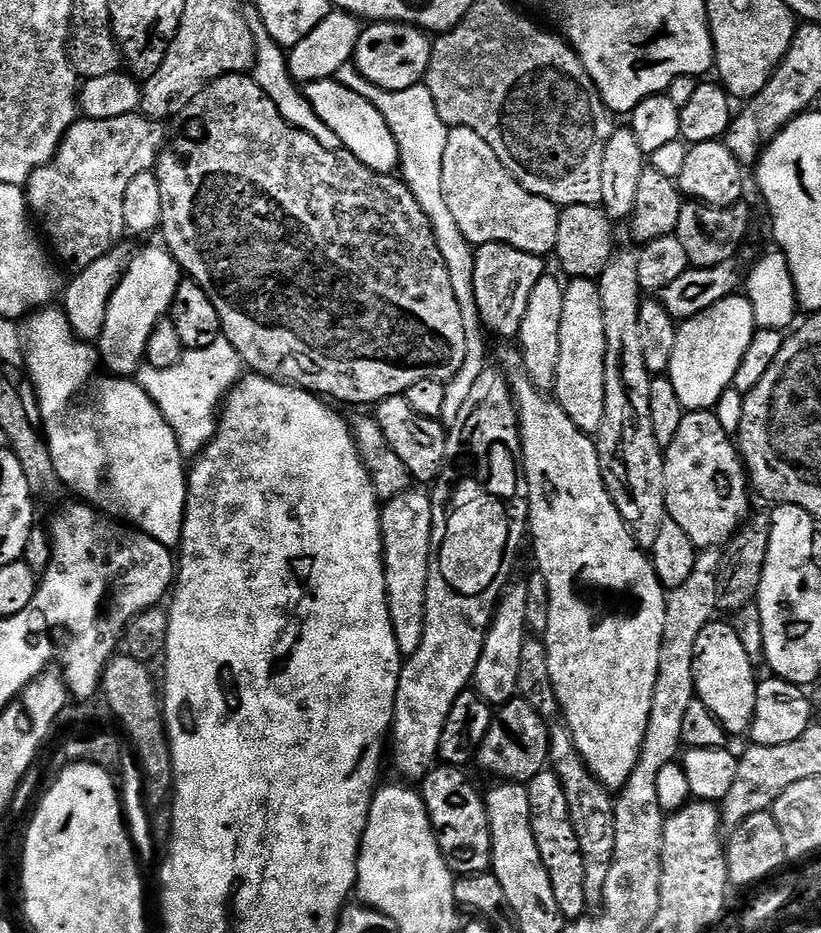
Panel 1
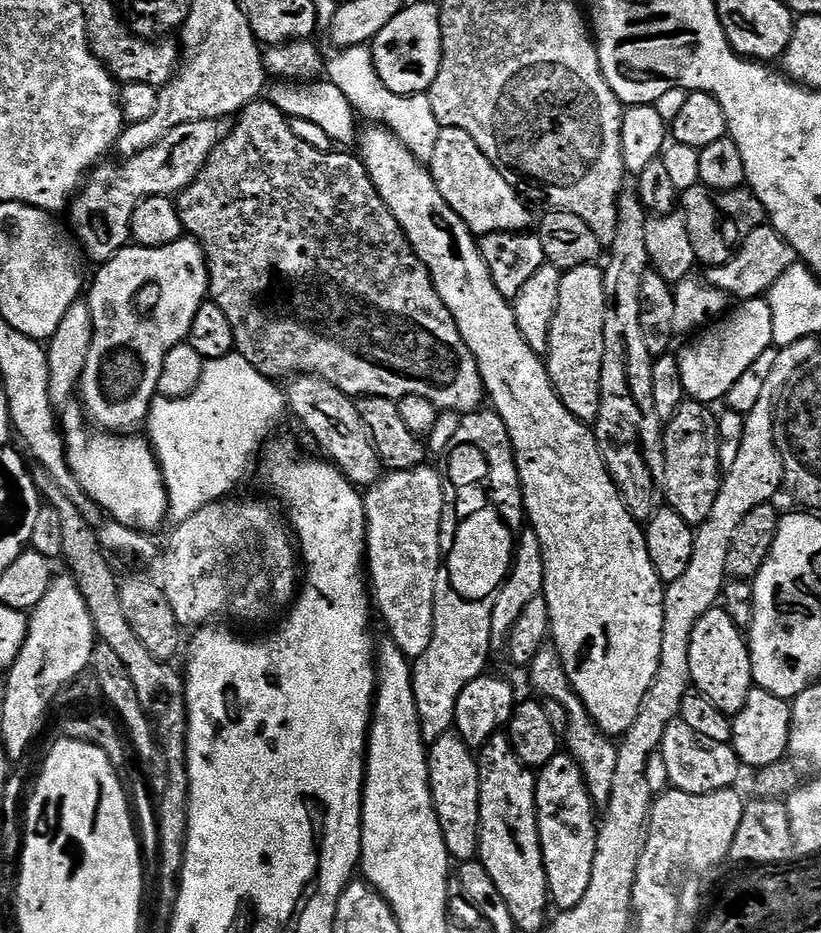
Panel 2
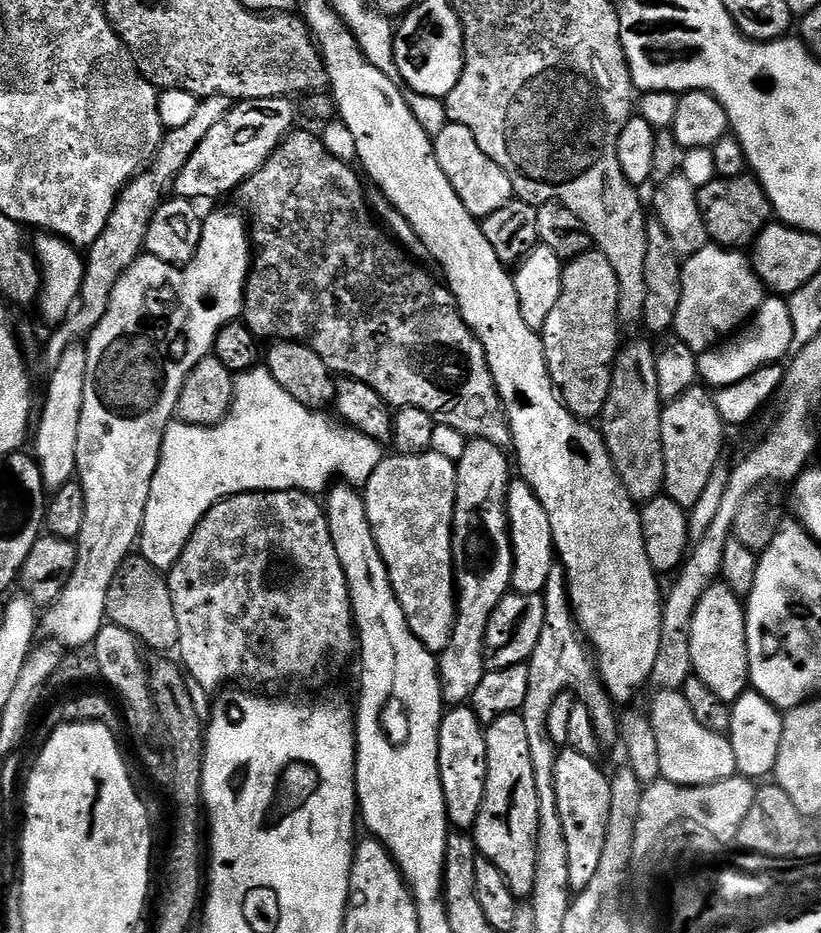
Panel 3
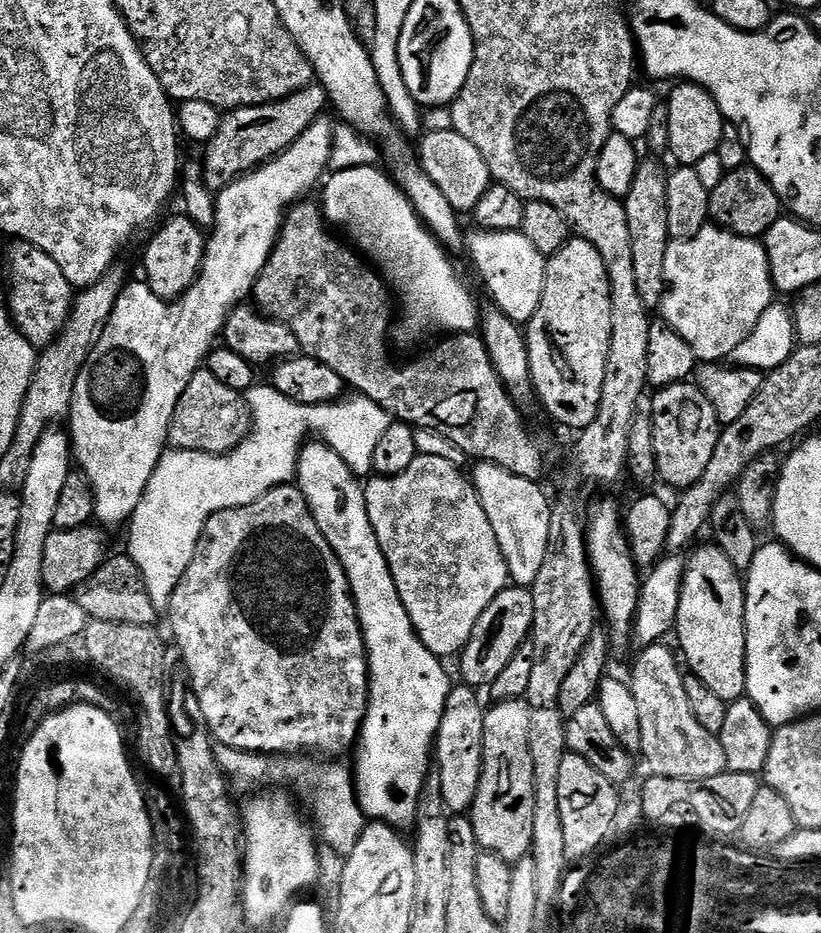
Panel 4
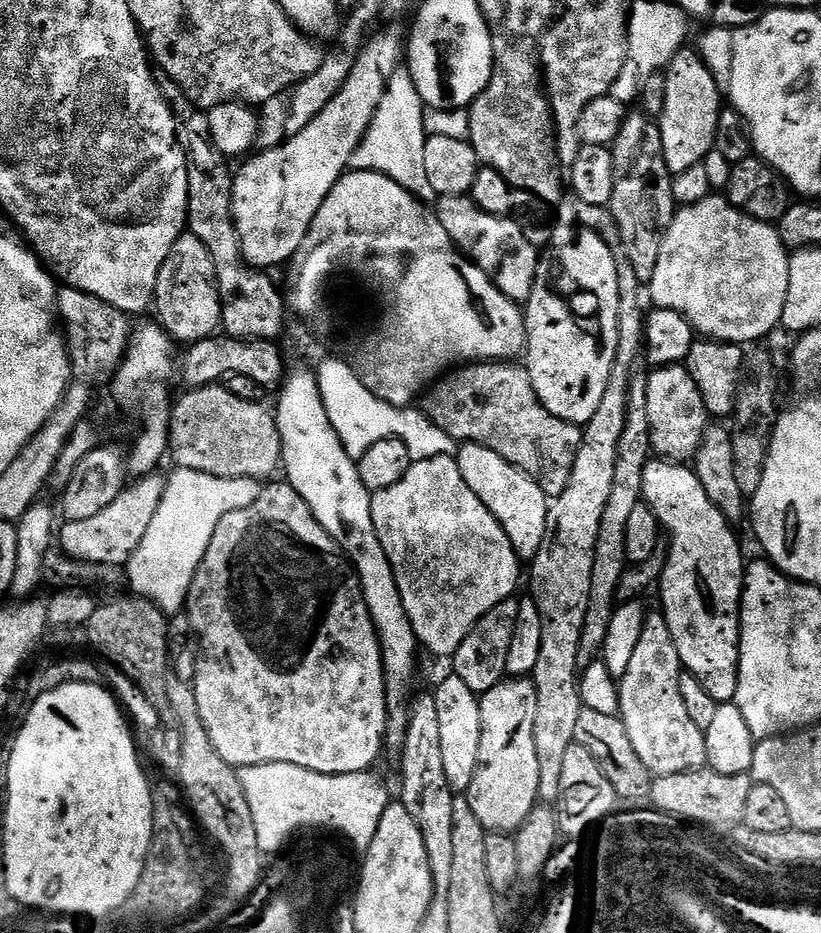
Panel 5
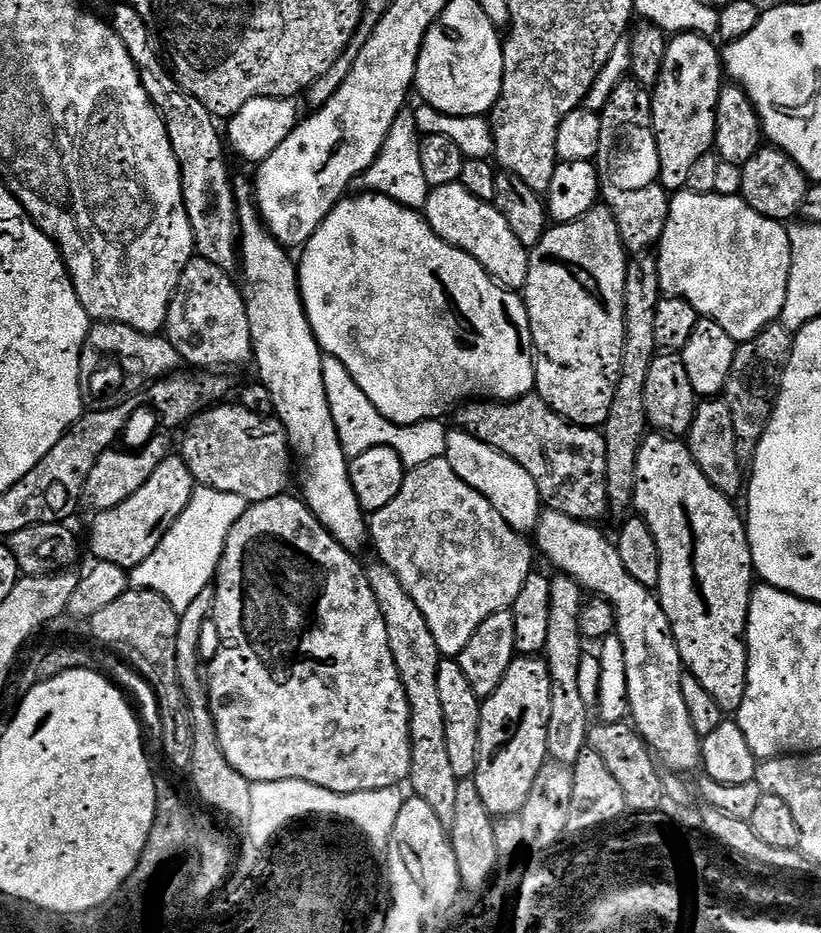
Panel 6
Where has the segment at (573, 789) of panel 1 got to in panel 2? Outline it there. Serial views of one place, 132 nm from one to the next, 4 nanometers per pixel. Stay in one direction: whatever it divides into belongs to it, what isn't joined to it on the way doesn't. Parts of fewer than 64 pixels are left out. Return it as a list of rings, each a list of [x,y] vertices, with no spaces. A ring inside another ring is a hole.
[[[555,647],[540,648],[536,658],[532,660],[530,671],[532,671],[533,690],[545,692],[543,695],[547,699],[558,702],[558,706],[566,710],[568,723],[564,725],[562,740],[566,745],[567,755],[578,762],[593,805],[600,810],[607,808],[610,802],[610,790],[614,788],[614,773],[618,771],[618,747],[613,737],[605,736],[598,725],[592,721],[592,715],[588,713],[582,698],[578,698],[578,694],[572,688],[572,683],[568,680],[564,664],[561,663]]]

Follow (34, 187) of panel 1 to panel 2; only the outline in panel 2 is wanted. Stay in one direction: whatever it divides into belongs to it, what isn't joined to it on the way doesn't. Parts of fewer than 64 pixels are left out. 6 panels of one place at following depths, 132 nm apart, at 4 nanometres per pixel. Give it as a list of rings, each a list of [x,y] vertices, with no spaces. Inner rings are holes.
[[[220,120],[183,124],[170,130],[170,134],[166,134],[166,138],[158,141],[153,148],[127,157],[121,168],[104,162],[92,169],[86,183],[70,204],[71,231],[79,247],[88,251],[90,259],[103,262],[129,247],[132,240],[132,215],[147,196],[172,198],[189,188],[206,166],[212,151],[224,139],[226,128],[222,125]]]

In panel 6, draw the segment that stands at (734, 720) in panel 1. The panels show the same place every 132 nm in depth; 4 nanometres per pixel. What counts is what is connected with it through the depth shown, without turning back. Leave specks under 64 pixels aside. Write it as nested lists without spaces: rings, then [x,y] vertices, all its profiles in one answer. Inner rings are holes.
[[[649,434],[644,439],[642,450],[638,454],[638,474],[636,475],[636,503],[635,511],[639,513],[642,519],[648,523],[650,530],[654,534],[654,542],[658,542],[658,554],[662,558],[662,574],[658,585],[658,595],[660,605],[666,614],[666,618],[672,627],[672,633],[676,639],[676,645],[680,651],[680,658],[684,661],[687,671],[692,672],[714,694],[714,702],[722,706],[725,714],[734,714],[742,706],[742,698],[746,694],[748,685],[748,641],[746,633],[748,631],[748,604],[752,601],[752,590],[754,587],[754,569],[752,567],[752,551],[748,541],[748,530],[746,527],[745,517],[735,508],[733,501],[726,494],[722,494],[702,474],[698,462],[694,462],[692,451],[683,439],[670,436],[667,434]]]

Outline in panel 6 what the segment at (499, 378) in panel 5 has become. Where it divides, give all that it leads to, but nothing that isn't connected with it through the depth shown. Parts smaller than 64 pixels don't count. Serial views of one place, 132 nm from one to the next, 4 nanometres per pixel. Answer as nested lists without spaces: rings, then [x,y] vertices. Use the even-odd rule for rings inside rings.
[[[529,394],[520,400],[497,402],[487,398],[476,398],[465,402],[455,409],[455,427],[461,432],[478,438],[478,442],[486,442],[494,450],[514,458],[534,478],[540,491],[541,501],[551,511],[561,512],[575,520],[600,522],[603,516],[609,515],[608,495],[606,494],[606,442],[603,431],[599,427],[583,428],[565,420],[552,409],[539,394]]]

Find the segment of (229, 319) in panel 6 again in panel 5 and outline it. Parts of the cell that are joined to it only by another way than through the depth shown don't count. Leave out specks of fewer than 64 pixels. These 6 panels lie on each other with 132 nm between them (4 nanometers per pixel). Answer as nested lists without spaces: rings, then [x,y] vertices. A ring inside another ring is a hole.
[[[185,231],[178,242],[174,242],[170,254],[166,254],[166,262],[162,262],[162,270],[158,270],[154,312],[160,315],[158,320],[164,331],[173,341],[180,343],[181,340],[184,346],[197,344],[221,331],[222,306],[216,267],[206,246],[190,231]]]

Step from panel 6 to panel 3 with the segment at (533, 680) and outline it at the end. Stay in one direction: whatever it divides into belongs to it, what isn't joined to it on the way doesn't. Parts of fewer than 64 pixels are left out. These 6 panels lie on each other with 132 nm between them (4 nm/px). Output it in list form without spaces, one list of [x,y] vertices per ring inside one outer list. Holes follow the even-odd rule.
[[[511,712],[487,725],[486,786],[474,825],[477,853],[498,867],[507,869],[511,860],[527,865],[533,859],[540,825],[538,796],[526,722],[520,712]]]

